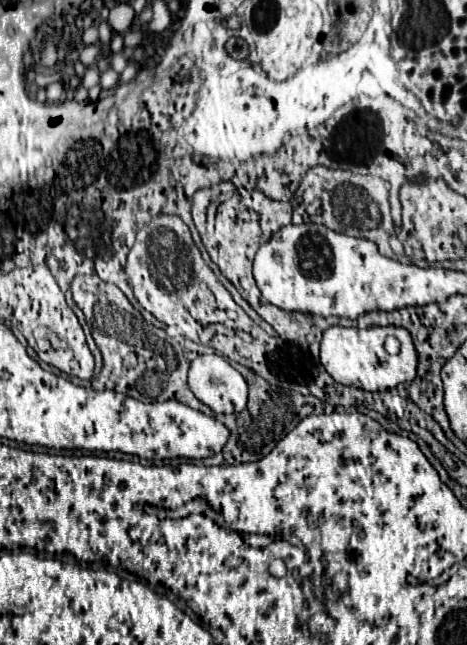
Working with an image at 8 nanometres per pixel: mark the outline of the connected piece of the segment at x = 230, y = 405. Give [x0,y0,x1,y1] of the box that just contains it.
[189,354,247,414]

